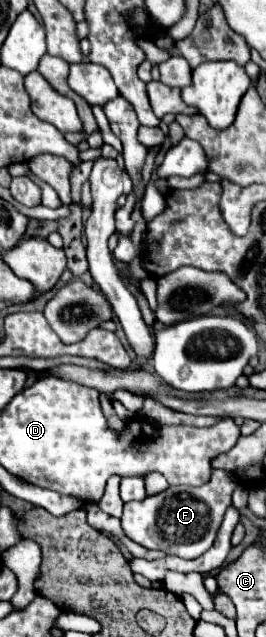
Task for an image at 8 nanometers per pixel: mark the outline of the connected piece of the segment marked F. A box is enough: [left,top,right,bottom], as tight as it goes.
[121,470,235,558]

